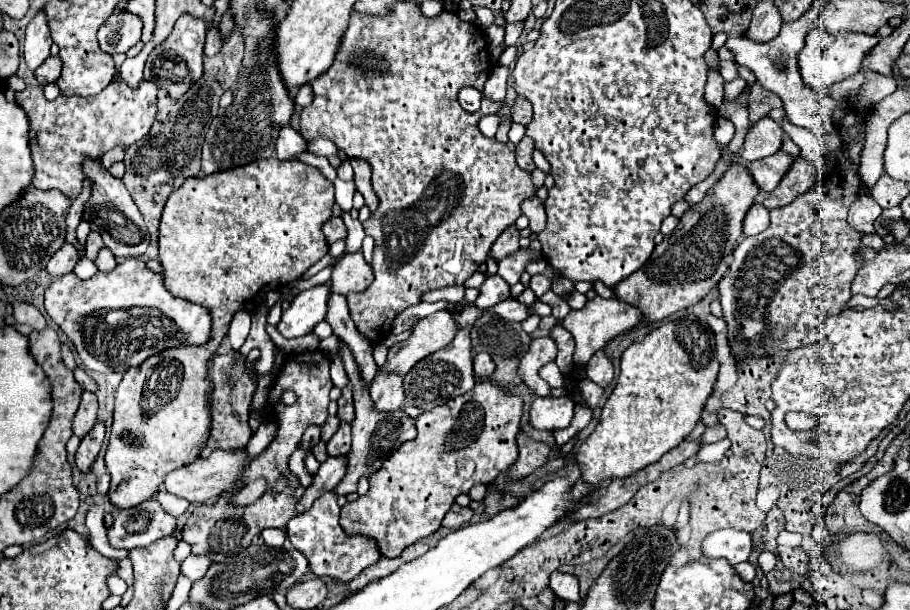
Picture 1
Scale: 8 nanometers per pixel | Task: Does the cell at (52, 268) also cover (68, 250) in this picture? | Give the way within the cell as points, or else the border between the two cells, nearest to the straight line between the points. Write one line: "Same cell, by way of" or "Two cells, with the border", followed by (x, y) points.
Same cell, by way of (63, 262)

